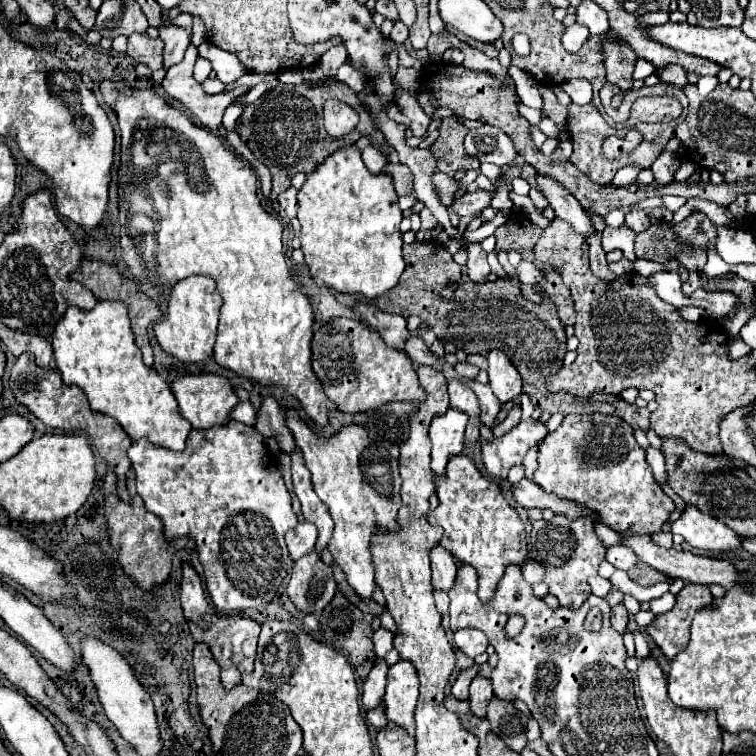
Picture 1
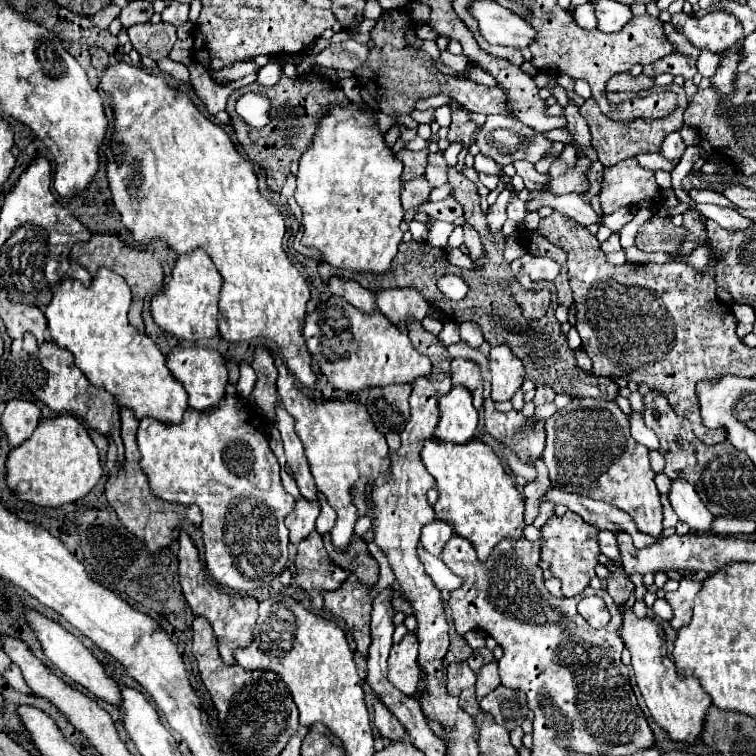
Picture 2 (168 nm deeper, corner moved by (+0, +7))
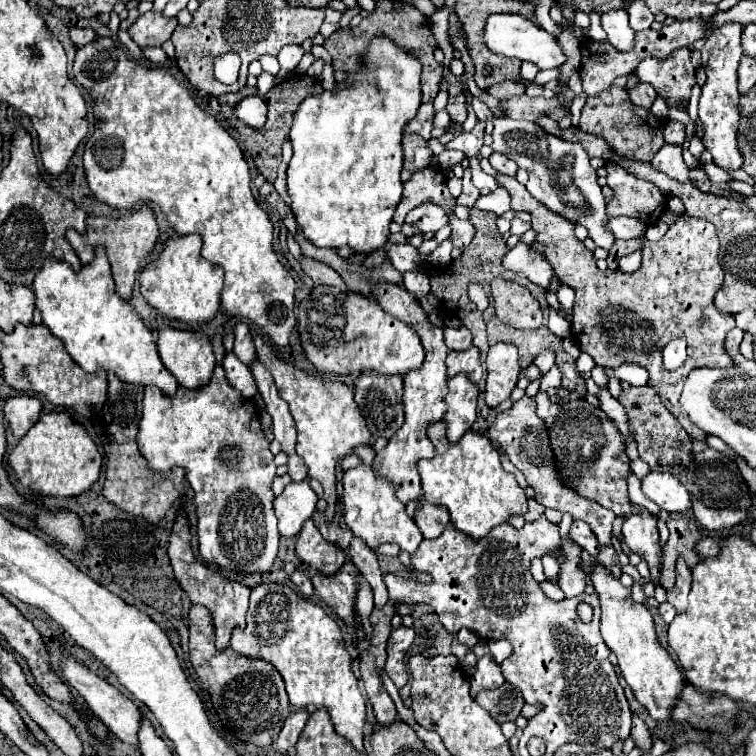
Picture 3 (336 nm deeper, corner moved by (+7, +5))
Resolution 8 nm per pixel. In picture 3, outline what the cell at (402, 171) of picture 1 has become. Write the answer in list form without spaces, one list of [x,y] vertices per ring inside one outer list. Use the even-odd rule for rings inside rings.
[[[407,134],[403,138],[403,152],[405,152],[405,164],[403,164],[403,172],[401,172],[403,182],[407,182],[409,174],[429,166],[435,156],[431,152],[431,148],[427,146],[427,140],[423,140],[419,134]]]

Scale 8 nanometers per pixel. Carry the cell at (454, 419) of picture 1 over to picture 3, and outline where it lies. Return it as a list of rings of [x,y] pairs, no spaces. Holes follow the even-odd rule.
[[[457,374],[449,378],[449,394],[445,396],[447,414],[445,420],[449,424],[447,438],[449,442],[457,442],[475,422],[477,418],[477,384],[469,382],[467,374]]]

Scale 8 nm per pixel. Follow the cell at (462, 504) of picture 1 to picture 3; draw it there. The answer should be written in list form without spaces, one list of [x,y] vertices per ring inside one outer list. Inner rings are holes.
[[[445,420],[429,426],[429,438],[437,448],[437,454],[429,460],[419,460],[419,474],[423,496],[427,502],[447,506],[451,522],[457,530],[479,540],[489,534],[497,524],[509,522],[511,516],[523,516],[527,512],[525,490],[515,482],[511,472],[501,468],[499,452],[483,432],[467,430],[459,442],[449,444],[445,438]]]

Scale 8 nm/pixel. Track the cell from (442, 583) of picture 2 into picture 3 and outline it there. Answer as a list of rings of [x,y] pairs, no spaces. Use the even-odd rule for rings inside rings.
[[[359,464],[343,472],[343,504],[345,504],[345,522],[355,536],[363,538],[369,548],[377,548],[387,542],[395,542],[401,550],[415,552],[423,540],[421,530],[415,526],[413,518],[407,516],[405,504],[395,498],[395,488],[389,480],[377,478],[369,464]]]

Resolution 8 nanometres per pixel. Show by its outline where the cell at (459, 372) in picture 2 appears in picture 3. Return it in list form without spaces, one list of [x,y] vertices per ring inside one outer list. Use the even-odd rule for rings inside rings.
[[[471,346],[465,352],[449,352],[447,356],[447,372],[449,376],[455,376],[459,372],[467,372],[471,382],[479,382],[481,380],[481,362],[479,362],[479,348]]]

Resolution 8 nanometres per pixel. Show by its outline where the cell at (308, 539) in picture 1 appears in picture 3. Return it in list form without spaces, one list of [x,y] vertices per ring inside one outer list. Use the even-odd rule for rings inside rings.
[[[291,482],[285,490],[275,498],[275,516],[279,520],[281,536],[297,536],[303,522],[311,518],[317,504],[317,496],[311,490],[309,482]]]

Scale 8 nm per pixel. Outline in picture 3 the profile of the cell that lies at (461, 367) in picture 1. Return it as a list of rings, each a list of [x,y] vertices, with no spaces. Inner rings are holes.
[[[461,326],[461,328],[443,328],[445,332],[445,344],[449,350],[467,350],[471,342],[471,332]]]

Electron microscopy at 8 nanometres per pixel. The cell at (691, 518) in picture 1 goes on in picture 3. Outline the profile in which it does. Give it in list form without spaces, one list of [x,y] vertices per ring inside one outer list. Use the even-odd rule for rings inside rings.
[[[649,472],[645,478],[641,478],[641,490],[661,510],[683,514],[691,508],[691,494],[685,490],[679,478],[669,472]]]

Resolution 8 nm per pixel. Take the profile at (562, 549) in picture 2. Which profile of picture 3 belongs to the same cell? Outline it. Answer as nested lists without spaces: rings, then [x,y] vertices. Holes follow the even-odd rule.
[[[571,540],[561,542],[561,550],[565,552],[565,560],[561,562],[561,574],[559,574],[559,586],[565,592],[565,596],[579,596],[585,590],[585,572],[579,568],[579,556],[581,546],[577,546]]]

